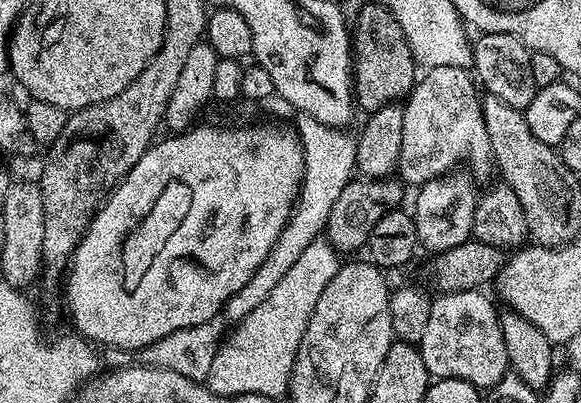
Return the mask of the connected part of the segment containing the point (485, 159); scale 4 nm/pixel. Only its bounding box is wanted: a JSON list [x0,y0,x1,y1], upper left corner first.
[397,67,493,184]

